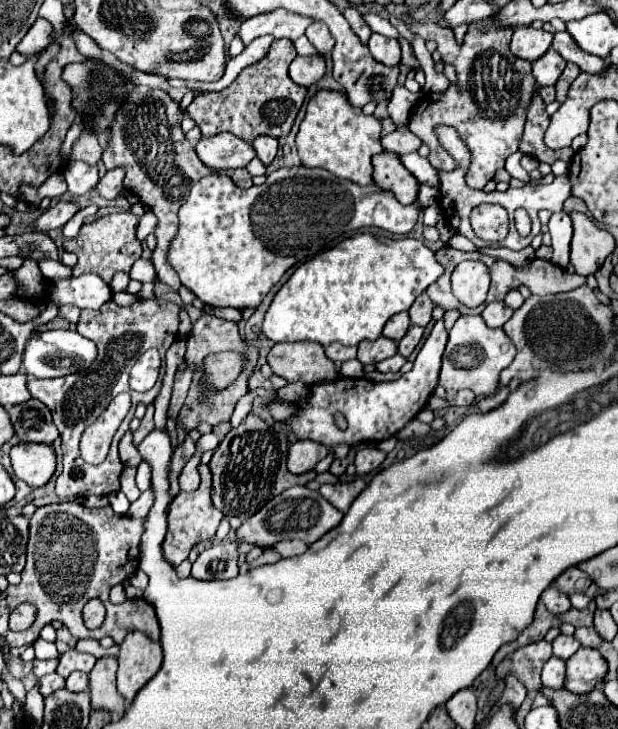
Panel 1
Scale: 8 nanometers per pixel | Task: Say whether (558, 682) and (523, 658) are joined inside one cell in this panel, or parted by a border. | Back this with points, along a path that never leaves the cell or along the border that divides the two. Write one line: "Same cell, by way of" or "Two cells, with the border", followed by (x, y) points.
Two cells, with the border (543, 687), (543, 683), (541, 680), (542, 669), (543, 666), (546, 664), (546, 661), (548, 661), (548, 659), (550, 659), (551, 656), (553, 656)

